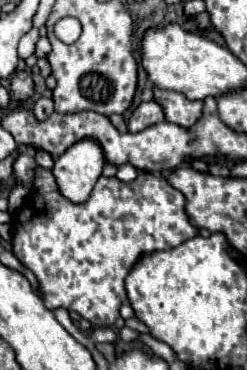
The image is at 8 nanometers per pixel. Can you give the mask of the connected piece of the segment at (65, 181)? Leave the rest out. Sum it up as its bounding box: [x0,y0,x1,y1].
[52,139,104,203]

